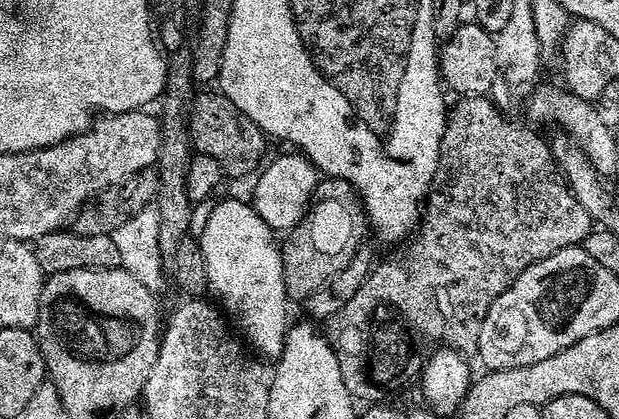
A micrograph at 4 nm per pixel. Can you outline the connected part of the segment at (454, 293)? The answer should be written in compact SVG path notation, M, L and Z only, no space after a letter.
M462 97L458 102L461 103L450 112L449 119L448 114L444 119L438 166L433 168L433 182L429 185L429 193L423 203L419 229L412 241L404 247L406 258L393 258L390 262L379 263L378 266L376 263L369 272L369 286L377 286L377 294L385 294L389 302L397 302L397 306L401 306L401 310L405 310L405 314L409 314L409 318L413 318L413 322L421 326L421 330L429 330L429 340L439 340L441 342L438 343L444 344L448 349L456 350L462 356L469 356L469 353L472 355L476 351L480 342L484 317L487 316L492 302L533 262L541 261L568 246L582 245L590 230L594 229L595 223L583 208L583 204L575 200L575 196L565 184L564 177L557 169L552 153L547 149L547 142L544 142L535 131L528 130L525 126L512 126L511 123L504 122L501 119L504 118L502 111L497 109L492 97Z

